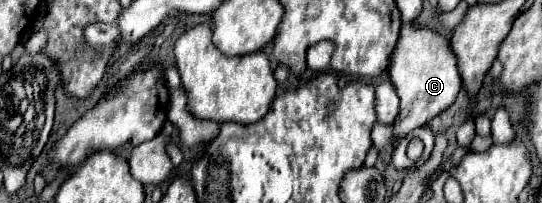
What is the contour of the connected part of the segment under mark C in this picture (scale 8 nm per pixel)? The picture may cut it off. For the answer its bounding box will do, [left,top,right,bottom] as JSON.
[388,24,462,138]

